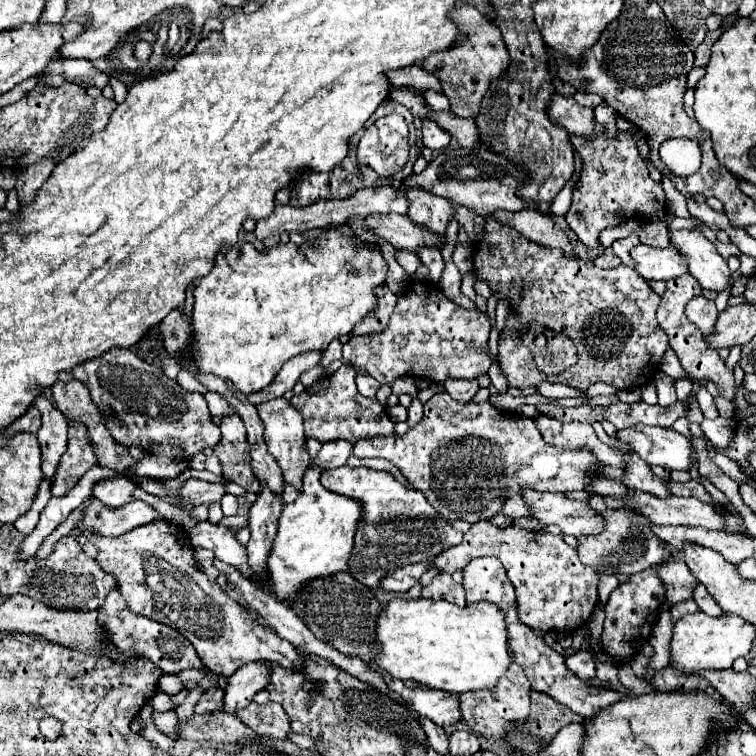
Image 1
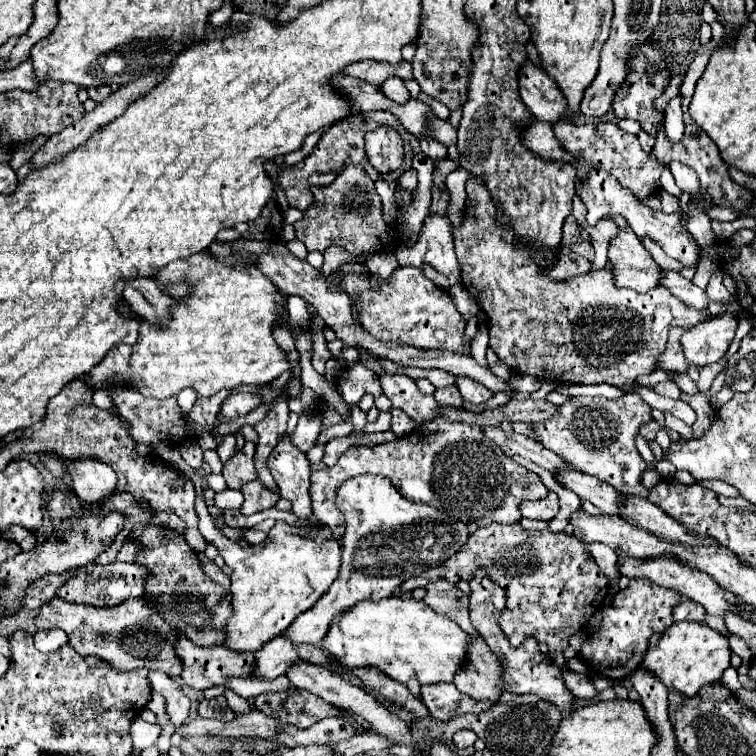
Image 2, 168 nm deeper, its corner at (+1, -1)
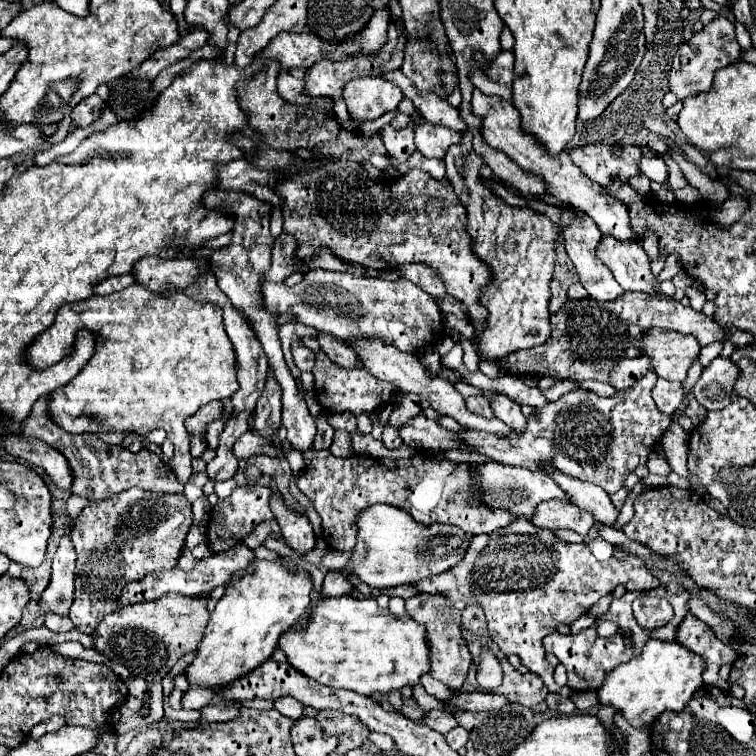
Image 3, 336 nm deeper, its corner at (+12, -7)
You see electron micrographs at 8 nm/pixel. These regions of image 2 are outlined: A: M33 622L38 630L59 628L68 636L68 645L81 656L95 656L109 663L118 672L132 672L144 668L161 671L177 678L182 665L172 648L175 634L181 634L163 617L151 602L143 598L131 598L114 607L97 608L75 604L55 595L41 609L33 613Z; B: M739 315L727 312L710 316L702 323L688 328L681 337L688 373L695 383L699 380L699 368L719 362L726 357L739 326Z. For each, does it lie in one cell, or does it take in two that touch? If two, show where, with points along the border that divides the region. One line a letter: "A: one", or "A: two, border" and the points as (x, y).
A: one
B: one

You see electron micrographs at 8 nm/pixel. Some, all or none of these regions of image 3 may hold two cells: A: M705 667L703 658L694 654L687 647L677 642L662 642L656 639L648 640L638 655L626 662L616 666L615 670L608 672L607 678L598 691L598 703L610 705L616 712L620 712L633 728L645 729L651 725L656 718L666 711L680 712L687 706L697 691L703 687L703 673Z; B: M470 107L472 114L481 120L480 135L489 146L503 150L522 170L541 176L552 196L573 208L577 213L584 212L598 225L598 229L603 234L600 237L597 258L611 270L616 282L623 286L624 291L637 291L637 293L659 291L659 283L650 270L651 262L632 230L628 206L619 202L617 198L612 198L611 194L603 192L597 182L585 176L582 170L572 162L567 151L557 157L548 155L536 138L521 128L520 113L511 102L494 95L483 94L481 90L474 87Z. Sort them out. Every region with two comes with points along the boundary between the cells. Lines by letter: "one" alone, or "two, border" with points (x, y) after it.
A: one
B: two, border (603, 233), (608, 232), (619, 240), (637, 240)

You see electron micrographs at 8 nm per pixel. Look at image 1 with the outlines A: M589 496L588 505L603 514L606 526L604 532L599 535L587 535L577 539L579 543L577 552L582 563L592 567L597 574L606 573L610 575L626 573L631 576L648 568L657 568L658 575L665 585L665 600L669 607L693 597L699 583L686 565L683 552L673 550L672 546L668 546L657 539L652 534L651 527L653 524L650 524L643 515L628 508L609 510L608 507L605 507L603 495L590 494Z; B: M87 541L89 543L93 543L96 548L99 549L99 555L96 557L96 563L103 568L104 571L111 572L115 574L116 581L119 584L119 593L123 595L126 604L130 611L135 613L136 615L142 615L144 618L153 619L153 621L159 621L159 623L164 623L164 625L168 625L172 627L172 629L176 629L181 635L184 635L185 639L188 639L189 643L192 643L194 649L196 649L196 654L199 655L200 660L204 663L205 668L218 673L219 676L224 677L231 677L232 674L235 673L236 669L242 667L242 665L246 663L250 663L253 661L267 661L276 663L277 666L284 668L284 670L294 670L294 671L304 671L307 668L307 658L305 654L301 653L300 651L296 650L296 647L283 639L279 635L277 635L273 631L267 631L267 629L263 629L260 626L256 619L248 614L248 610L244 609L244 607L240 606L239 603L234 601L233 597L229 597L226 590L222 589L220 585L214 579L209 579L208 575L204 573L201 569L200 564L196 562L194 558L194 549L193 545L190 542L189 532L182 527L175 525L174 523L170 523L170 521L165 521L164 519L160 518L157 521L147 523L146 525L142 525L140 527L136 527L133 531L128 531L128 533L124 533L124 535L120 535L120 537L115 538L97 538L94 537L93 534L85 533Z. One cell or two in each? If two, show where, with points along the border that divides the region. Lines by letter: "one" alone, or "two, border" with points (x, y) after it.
A: two, border (665, 544), (664, 546), (670, 552), (670, 557), (658, 569)
B: one

